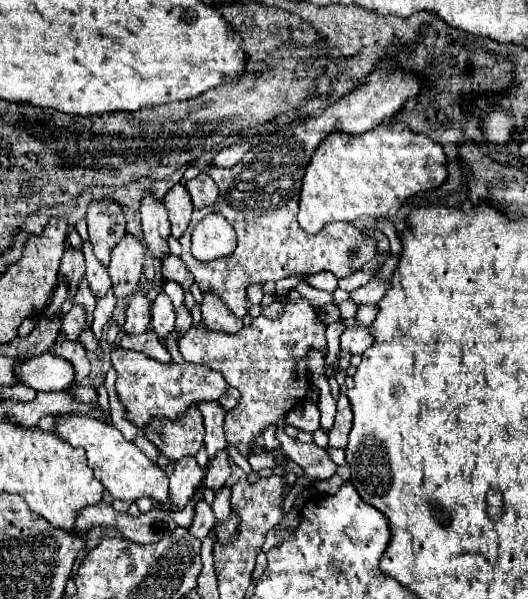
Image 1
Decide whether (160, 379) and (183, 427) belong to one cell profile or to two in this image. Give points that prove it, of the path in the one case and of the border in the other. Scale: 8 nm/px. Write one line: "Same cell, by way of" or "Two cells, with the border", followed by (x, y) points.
Two cells, with the border (142, 431), (148, 424), (152, 423), (154, 418), (178, 420), (192, 406), (197, 406)

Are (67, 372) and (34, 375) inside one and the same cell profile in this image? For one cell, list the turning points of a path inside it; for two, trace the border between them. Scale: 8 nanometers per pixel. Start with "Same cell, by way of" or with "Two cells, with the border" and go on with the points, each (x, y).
Same cell, by way of (50, 378)

